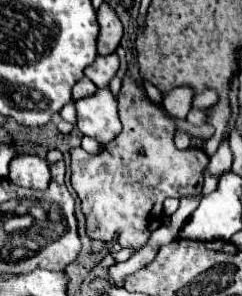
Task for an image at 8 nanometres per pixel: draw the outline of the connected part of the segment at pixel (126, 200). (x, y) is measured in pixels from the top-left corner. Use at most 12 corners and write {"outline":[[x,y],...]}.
{"outline":[[131,77],[123,131],[71,151],[93,239],[141,247],[163,201],[199,191],[209,157]]}

